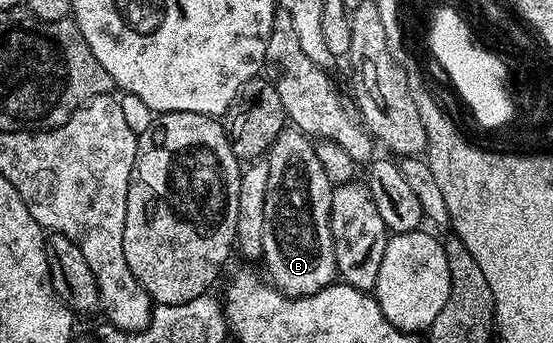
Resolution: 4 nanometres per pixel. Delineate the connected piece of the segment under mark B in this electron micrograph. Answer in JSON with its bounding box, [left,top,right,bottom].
[261,131,338,297]

